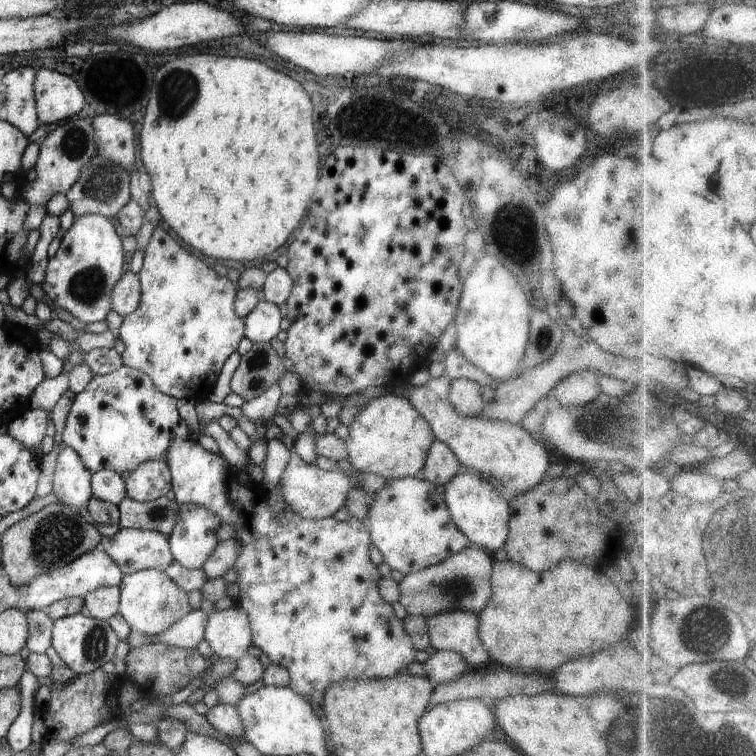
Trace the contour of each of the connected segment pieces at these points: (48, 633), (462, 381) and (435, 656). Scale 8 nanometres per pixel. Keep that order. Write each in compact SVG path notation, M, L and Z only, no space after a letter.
M31 610L26 613L28 623L28 640L26 646L31 653L45 653L51 646L53 620L46 610Z
M467 378L452 379L449 389L449 403L462 416L479 416L485 402L480 392L480 384Z
M432 649L430 658L423 665L423 676L433 680L434 684L456 680L472 668L470 664L464 662L464 658L458 652L452 652L452 650Z

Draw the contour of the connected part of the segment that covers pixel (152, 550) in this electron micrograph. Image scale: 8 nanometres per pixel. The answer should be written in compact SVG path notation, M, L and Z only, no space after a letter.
M120 528L113 536L103 537L98 550L106 552L125 575L144 569L162 572L174 561L168 537L150 530Z

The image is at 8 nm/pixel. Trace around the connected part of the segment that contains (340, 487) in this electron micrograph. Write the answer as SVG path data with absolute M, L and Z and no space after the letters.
M295 452L290 462L286 464L282 478L278 481L282 497L286 502L288 513L298 514L306 520L316 520L332 517L342 506L346 507L348 494L359 490L356 480L342 470L325 471L313 464L306 464Z

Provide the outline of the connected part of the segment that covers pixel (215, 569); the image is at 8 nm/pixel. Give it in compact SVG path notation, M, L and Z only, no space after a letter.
M234 537L220 541L208 560L204 562L202 570L208 579L223 577L233 568L240 554L242 554L242 546Z

